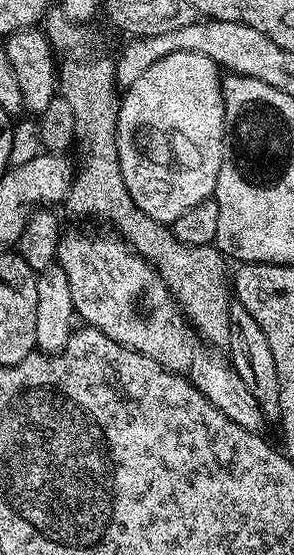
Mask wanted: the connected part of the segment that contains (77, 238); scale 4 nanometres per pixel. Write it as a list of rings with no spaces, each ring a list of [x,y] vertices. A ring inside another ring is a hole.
[[[81,232],[67,233],[60,239],[58,265],[66,274],[69,282],[69,292],[73,299],[73,306],[78,319],[82,323],[105,333],[111,340],[116,340],[123,347],[140,351],[149,356],[155,363],[177,374],[187,376],[197,389],[203,394],[207,402],[212,403],[219,411],[223,411],[223,400],[237,400],[237,390],[233,386],[241,386],[245,394],[251,390],[242,375],[231,366],[218,351],[210,350],[195,329],[183,317],[182,311],[176,305],[169,293],[167,285],[161,280],[154,266],[146,262],[126,241],[118,235],[106,232],[103,236],[89,236]]]

